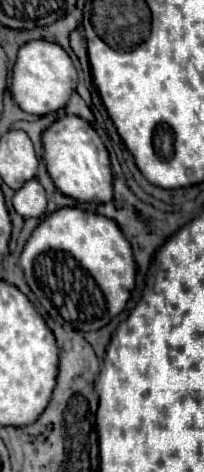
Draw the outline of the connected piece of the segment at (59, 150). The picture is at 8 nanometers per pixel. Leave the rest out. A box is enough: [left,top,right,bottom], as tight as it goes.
[43,116,113,202]

